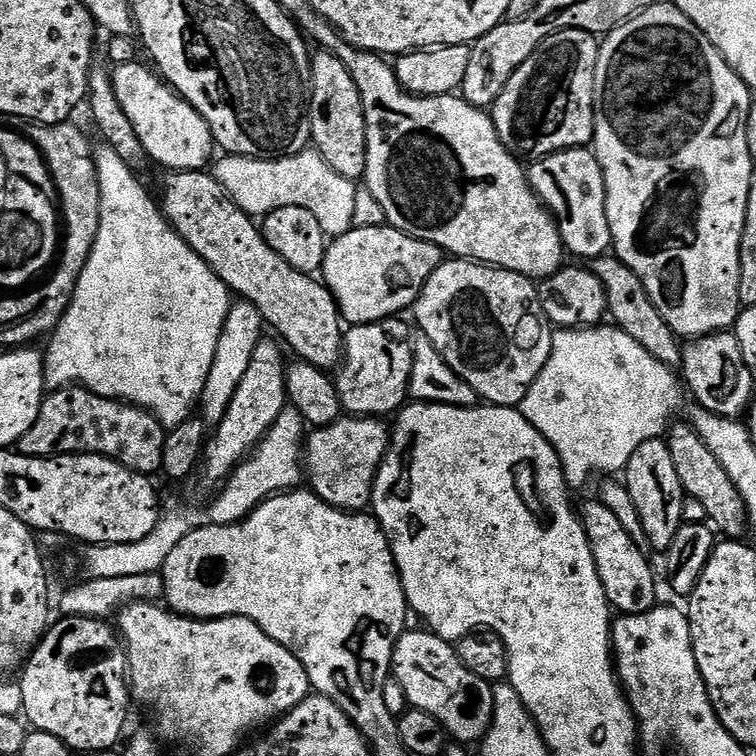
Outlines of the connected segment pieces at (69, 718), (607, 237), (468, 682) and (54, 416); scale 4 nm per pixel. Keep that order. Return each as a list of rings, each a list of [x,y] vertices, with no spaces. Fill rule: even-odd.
[[[60,616],[49,627],[39,644],[28,657],[19,677],[24,703],[23,715],[28,716],[27,723],[35,731],[54,734],[73,753],[104,752],[120,740],[120,731],[128,720],[130,705],[130,684],[126,679],[128,658],[126,649],[111,623],[94,618]]]
[[[567,148],[564,152],[555,152],[549,156],[541,156],[535,161],[533,168],[527,169],[528,181],[536,197],[544,204],[545,208],[556,219],[560,227],[560,239],[569,253],[576,256],[600,256],[612,247],[612,235],[606,218],[606,186],[602,166],[598,162],[595,151],[583,148]]]
[[[406,630],[396,639],[392,655],[391,675],[406,690],[413,709],[433,716],[453,741],[465,746],[484,739],[492,725],[492,684],[478,678],[460,661],[455,647],[431,630]]]
[[[73,386],[57,388],[45,395],[38,410],[38,418],[34,418],[34,426],[30,426],[30,430],[26,430],[26,434],[22,434],[18,451],[22,456],[95,454],[116,460],[122,466],[132,469],[133,472],[159,473],[165,435],[166,429],[160,425],[160,421],[151,414],[145,414],[136,405],[118,400],[107,400],[105,396],[94,394],[88,388]]]

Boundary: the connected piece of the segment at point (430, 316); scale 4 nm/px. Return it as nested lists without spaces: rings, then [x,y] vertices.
[[[448,258],[430,274],[428,281],[424,284],[424,288],[420,292],[414,305],[414,313],[416,312],[416,324],[419,331],[429,342],[438,350],[438,354],[442,354],[442,358],[456,371],[465,382],[471,386],[476,392],[477,397],[481,401],[487,402],[489,405],[498,408],[514,408],[519,406],[526,398],[526,394],[530,390],[530,386],[534,382],[534,378],[538,378],[538,374],[542,370],[542,366],[546,366],[546,362],[550,358],[550,350],[552,349],[553,325],[549,323],[547,317],[544,316],[542,304],[539,302],[539,294],[537,285],[529,280],[527,276],[511,272],[505,268],[493,268],[491,264],[477,264],[475,260],[461,260],[459,258]]]

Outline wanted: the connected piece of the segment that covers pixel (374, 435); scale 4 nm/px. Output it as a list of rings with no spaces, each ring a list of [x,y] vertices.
[[[349,415],[325,428],[312,428],[302,444],[302,472],[310,491],[322,502],[344,512],[364,512],[372,502],[372,487],[388,449],[390,428],[383,419]]]

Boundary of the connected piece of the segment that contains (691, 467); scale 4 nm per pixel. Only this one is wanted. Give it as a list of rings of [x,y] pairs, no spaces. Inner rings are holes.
[[[673,423],[666,433],[666,443],[670,450],[670,458],[674,458],[674,470],[678,470],[678,478],[682,482],[687,495],[698,498],[702,506],[706,506],[706,514],[711,527],[717,533],[723,534],[728,538],[740,538],[743,532],[749,531],[748,511],[734,486],[730,482],[730,474],[722,470],[722,462],[710,454],[710,446],[702,442],[702,438],[696,435],[695,428],[691,423]]]

